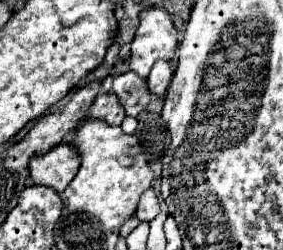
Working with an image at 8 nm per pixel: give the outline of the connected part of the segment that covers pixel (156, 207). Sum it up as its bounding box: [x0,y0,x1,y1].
[136,189,160,221]

